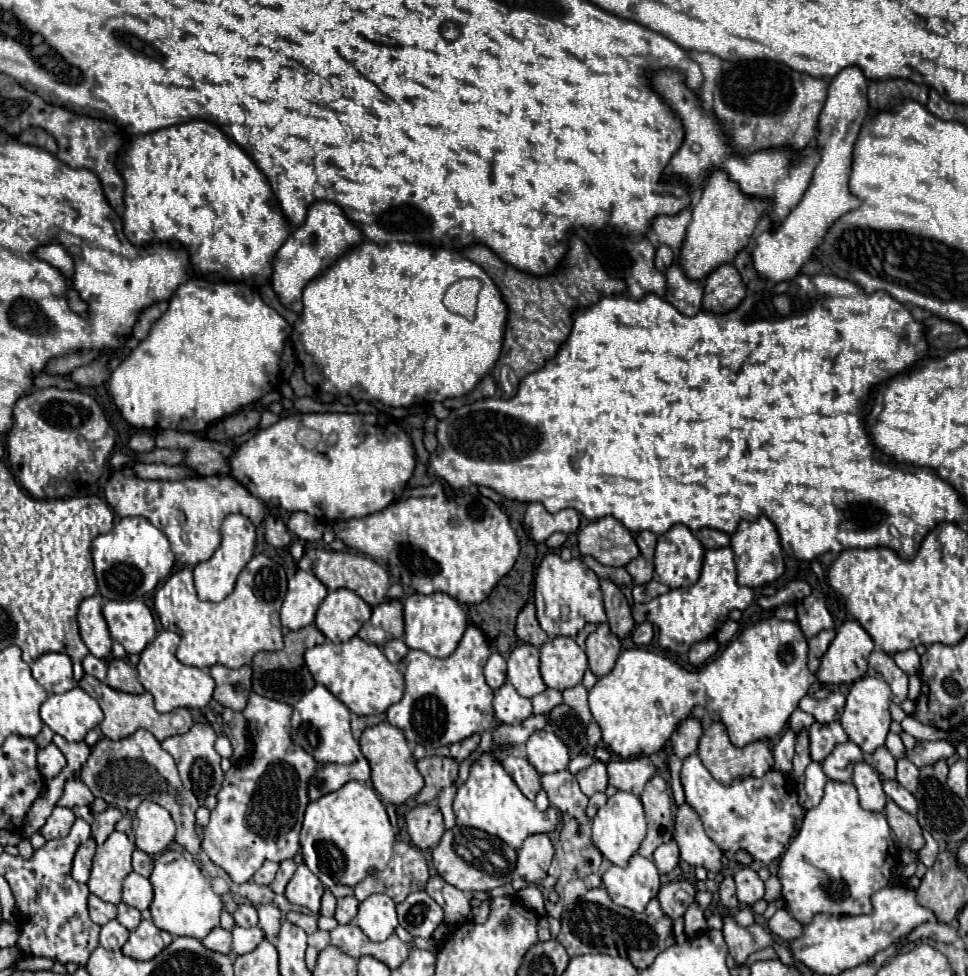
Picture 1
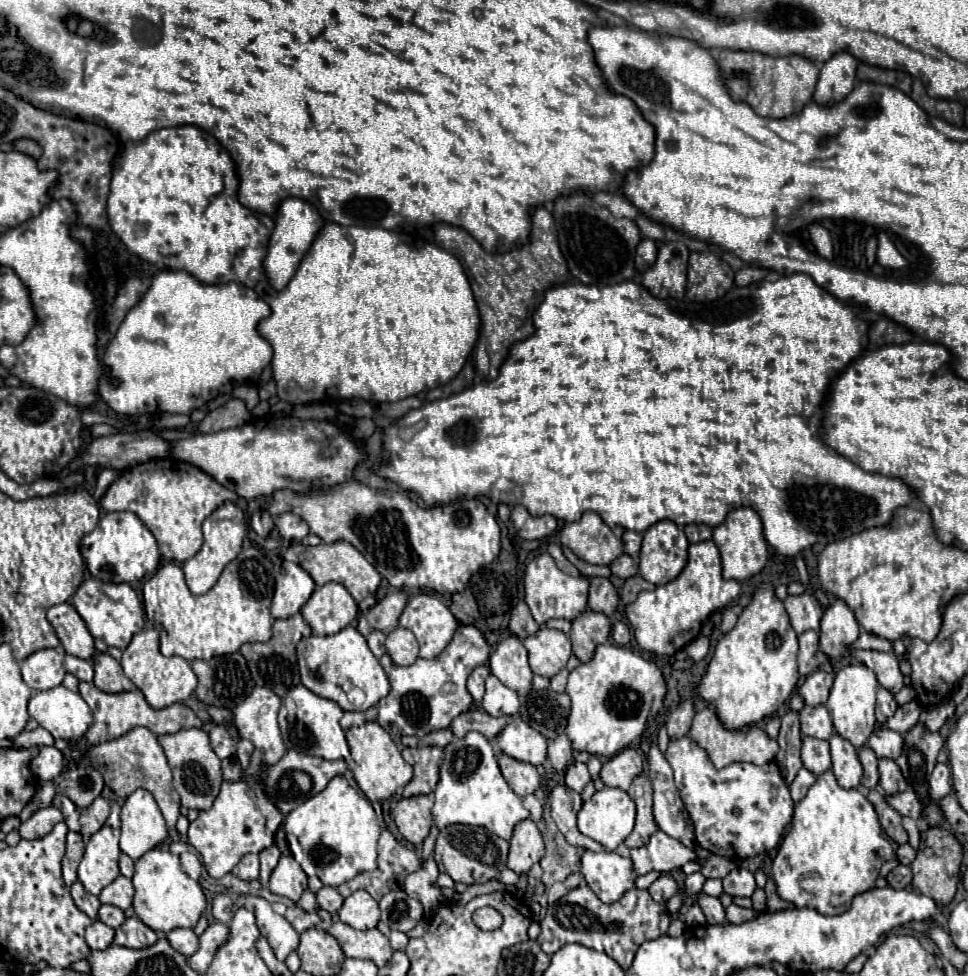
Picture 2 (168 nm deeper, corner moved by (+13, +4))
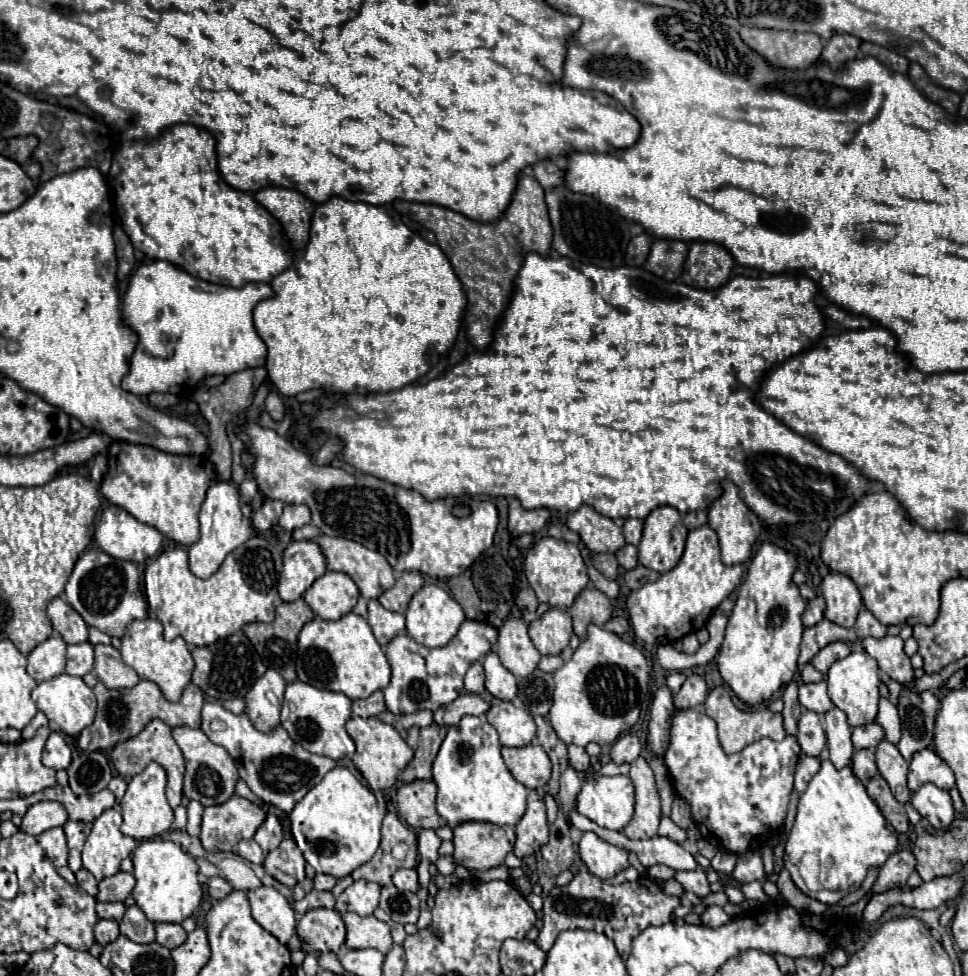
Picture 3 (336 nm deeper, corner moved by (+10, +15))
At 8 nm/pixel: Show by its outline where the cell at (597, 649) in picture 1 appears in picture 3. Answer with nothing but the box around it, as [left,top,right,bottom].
[568,587,612,639]

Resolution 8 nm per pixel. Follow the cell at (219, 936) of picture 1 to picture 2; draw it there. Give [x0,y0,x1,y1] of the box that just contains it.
[167,928,199,956]

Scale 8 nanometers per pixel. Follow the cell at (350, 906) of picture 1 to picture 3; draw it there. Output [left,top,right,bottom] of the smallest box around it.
[314,873,336,891]

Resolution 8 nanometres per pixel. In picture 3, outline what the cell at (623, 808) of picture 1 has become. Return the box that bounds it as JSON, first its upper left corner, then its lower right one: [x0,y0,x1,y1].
[576,775,634,831]

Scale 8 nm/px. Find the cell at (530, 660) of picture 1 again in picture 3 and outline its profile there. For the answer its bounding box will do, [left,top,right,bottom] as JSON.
[496,617,542,677]

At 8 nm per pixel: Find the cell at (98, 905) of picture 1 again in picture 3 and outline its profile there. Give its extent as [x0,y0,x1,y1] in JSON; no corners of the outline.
[76,869,98,895]

